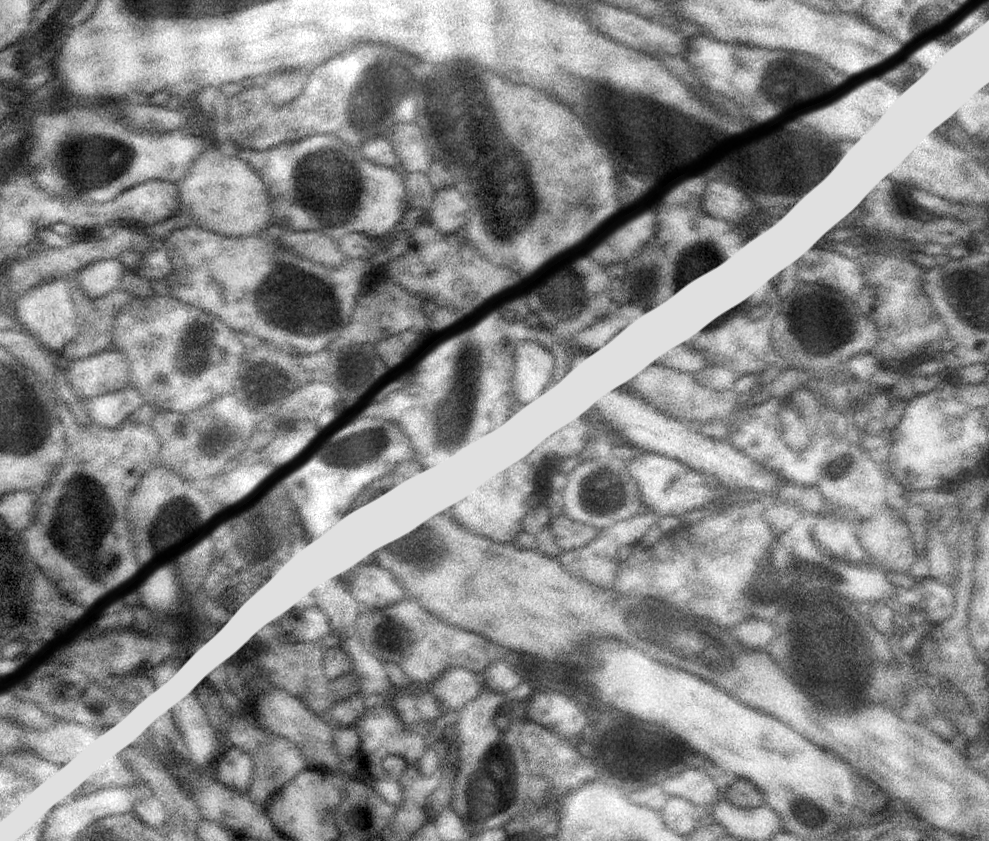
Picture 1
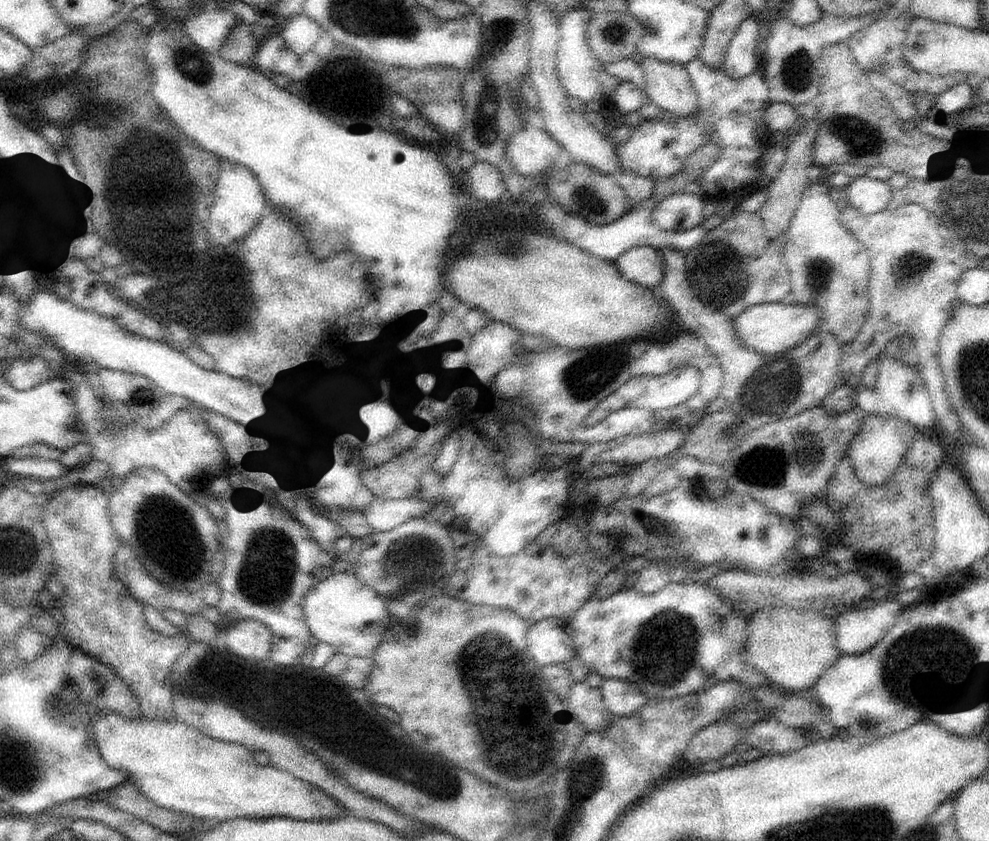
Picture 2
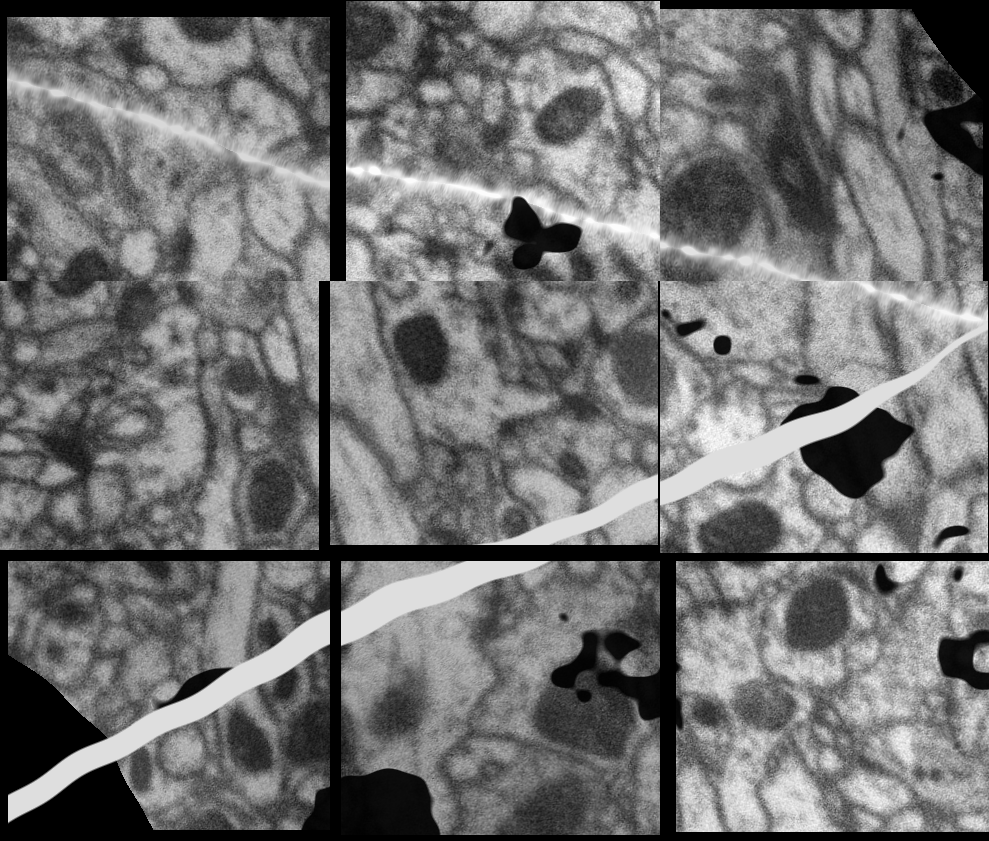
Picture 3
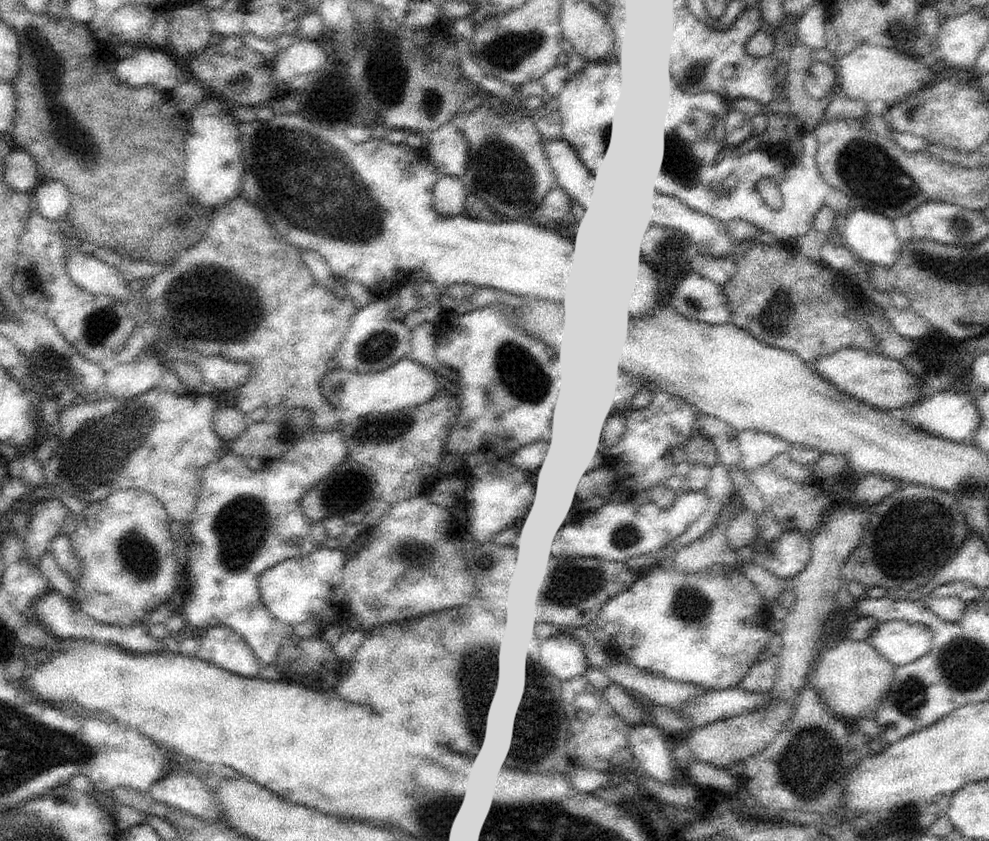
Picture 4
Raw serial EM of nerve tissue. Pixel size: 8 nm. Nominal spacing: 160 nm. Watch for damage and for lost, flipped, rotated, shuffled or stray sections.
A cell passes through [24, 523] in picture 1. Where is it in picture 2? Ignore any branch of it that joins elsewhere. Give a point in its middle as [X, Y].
[978, 285]

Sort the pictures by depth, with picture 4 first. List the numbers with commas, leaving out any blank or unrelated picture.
4, 3, 2, 1

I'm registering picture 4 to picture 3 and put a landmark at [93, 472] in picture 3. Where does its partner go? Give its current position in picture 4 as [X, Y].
[683, 63]

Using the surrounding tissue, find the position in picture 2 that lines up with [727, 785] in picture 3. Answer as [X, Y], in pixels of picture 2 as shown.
[70, 369]

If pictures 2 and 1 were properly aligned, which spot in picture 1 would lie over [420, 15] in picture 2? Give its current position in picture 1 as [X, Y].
[559, 827]

